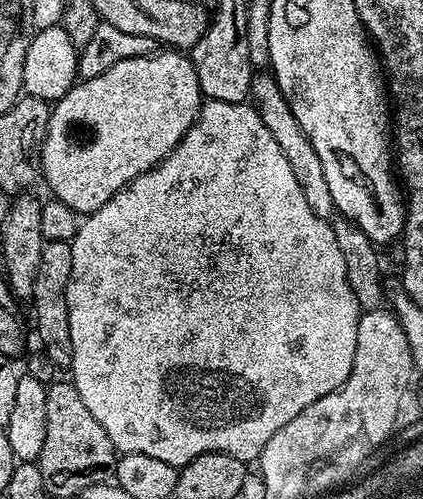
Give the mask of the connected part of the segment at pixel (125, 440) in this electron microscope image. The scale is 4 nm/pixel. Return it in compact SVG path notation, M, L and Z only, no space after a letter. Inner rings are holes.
M207 100L198 113L198 120L186 132L182 142L157 167L149 169L135 181L129 181L116 196L108 199L108 203L104 203L104 207L89 214L79 224L70 245L72 271L67 285L67 307L70 312L68 322L71 323L72 361L68 369L71 374L74 373L72 383L76 387L76 391L80 391L80 399L84 399L84 404L88 407L88 411L92 411L96 423L100 423L100 427L104 427L104 431L108 431L108 439L112 439L115 450L119 454L152 455L152 459L160 459L160 463L168 463L175 467L186 465L192 459L205 453L231 453L241 461L257 462L261 458L268 439L272 439L272 435L276 435L276 431L280 431L280 427L284 427L284 423L292 423L292 419L296 419L296 415L300 415L300 411L304 411L304 407L316 403L316 399L339 389L352 371L352 359L356 355L356 327L360 316L360 306L356 295L353 294L352 287L349 286L348 277L345 275L344 256L340 253L339 244L336 243L336 235L333 233L331 222L318 217L316 211L308 205L308 199L304 199L304 191L300 187L300 183L296 183L296 175L292 175L292 163L288 163L284 151L280 151L279 144L265 127L253 104L233 105L223 101Z

